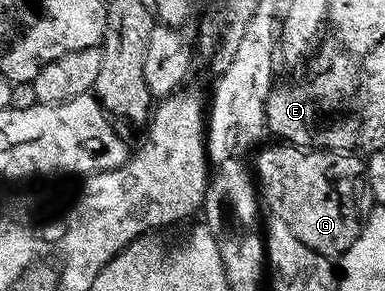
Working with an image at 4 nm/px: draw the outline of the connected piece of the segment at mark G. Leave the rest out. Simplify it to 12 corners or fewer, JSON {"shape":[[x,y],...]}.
{"shape":[[259,147],[265,207],[317,256],[362,230],[363,157]]}

